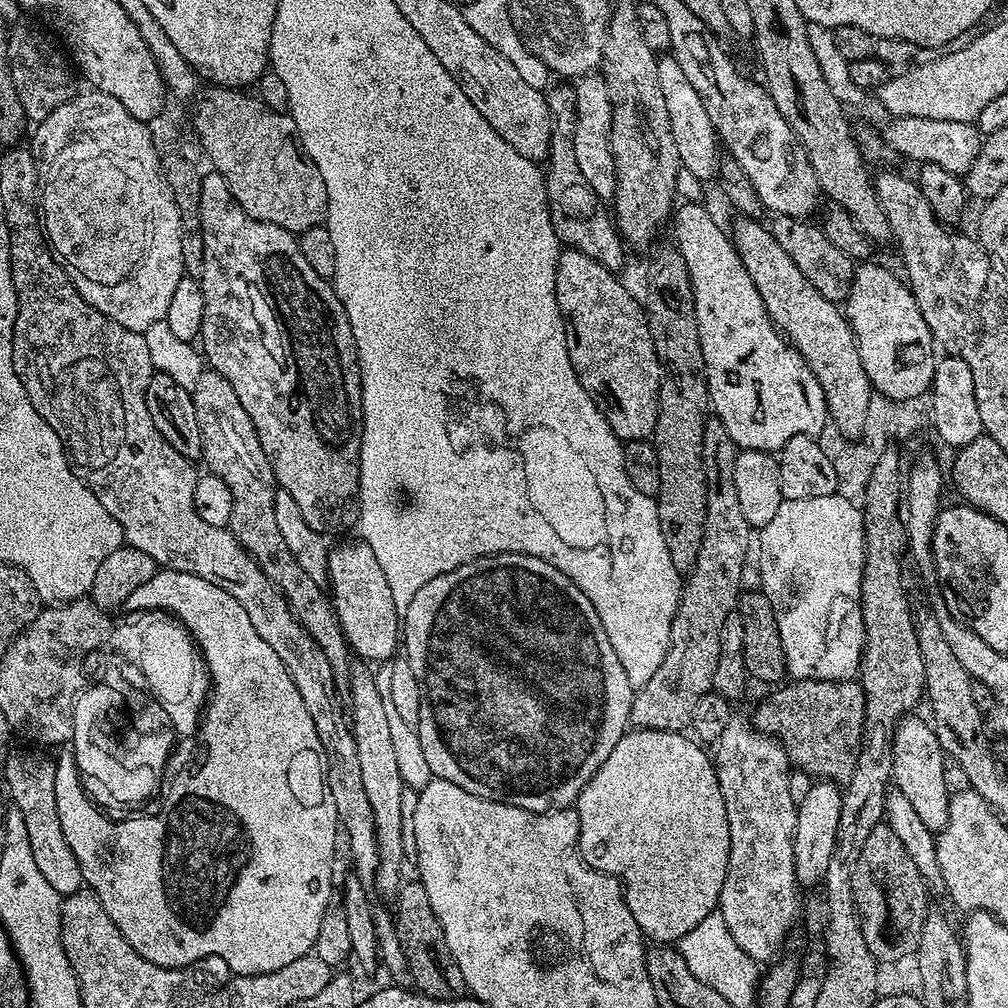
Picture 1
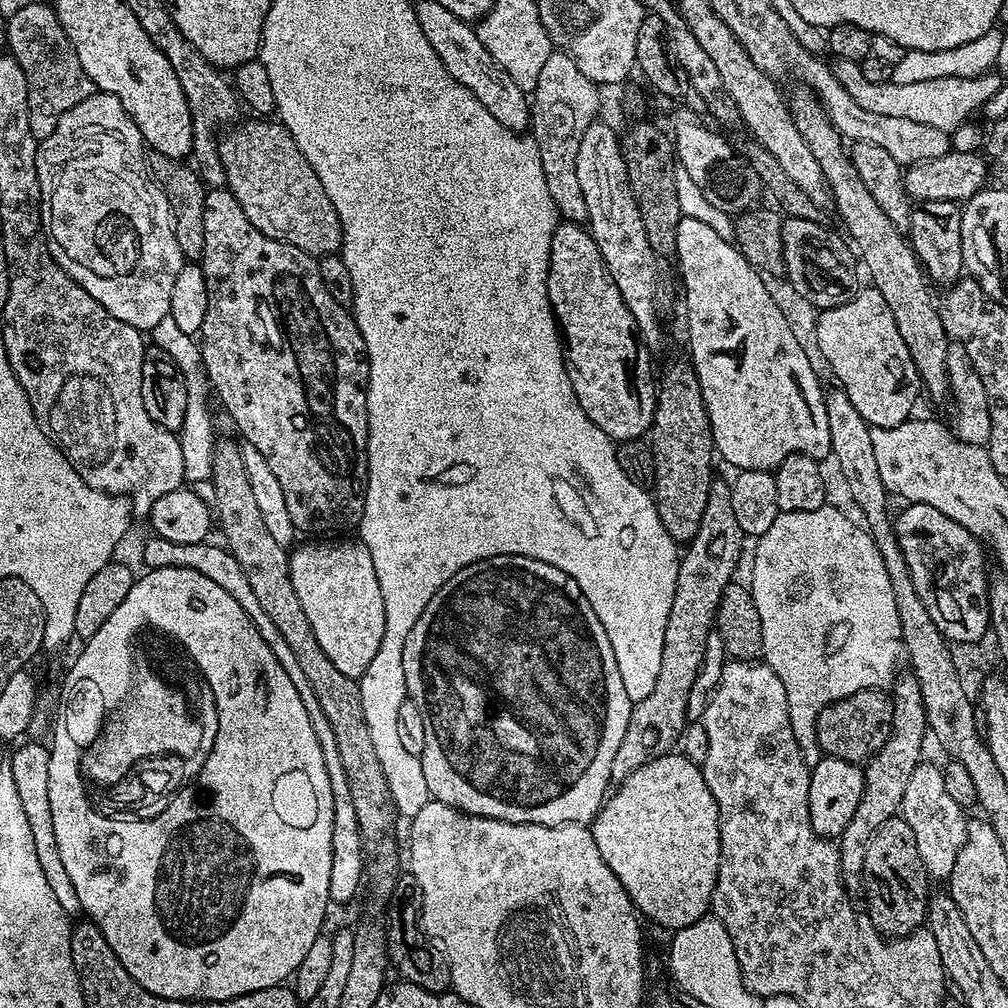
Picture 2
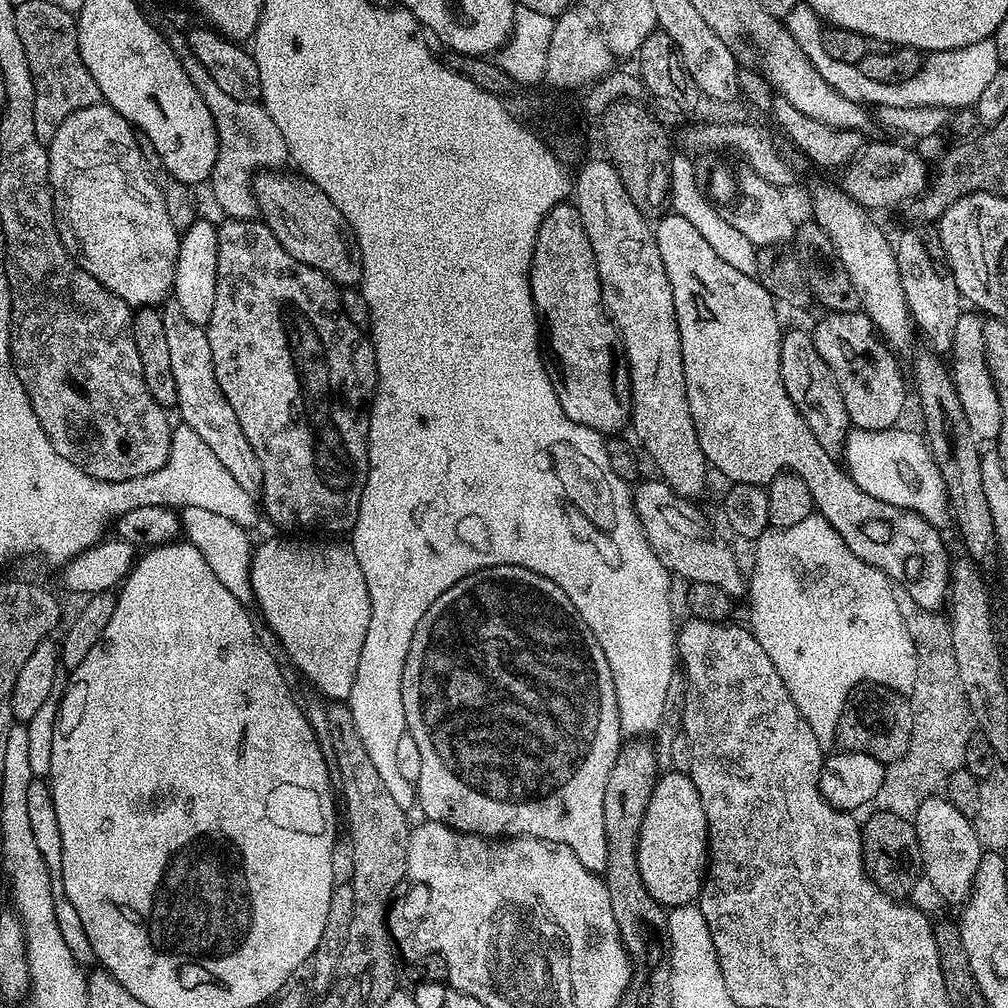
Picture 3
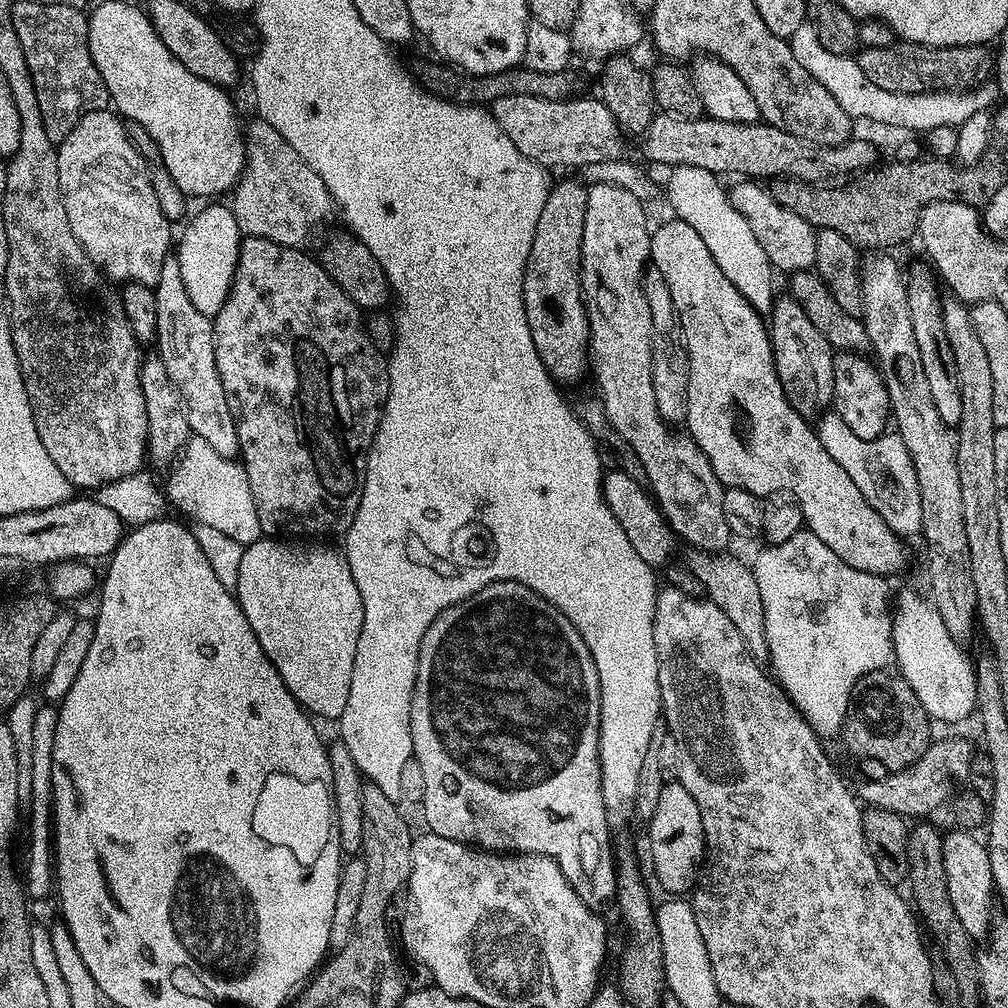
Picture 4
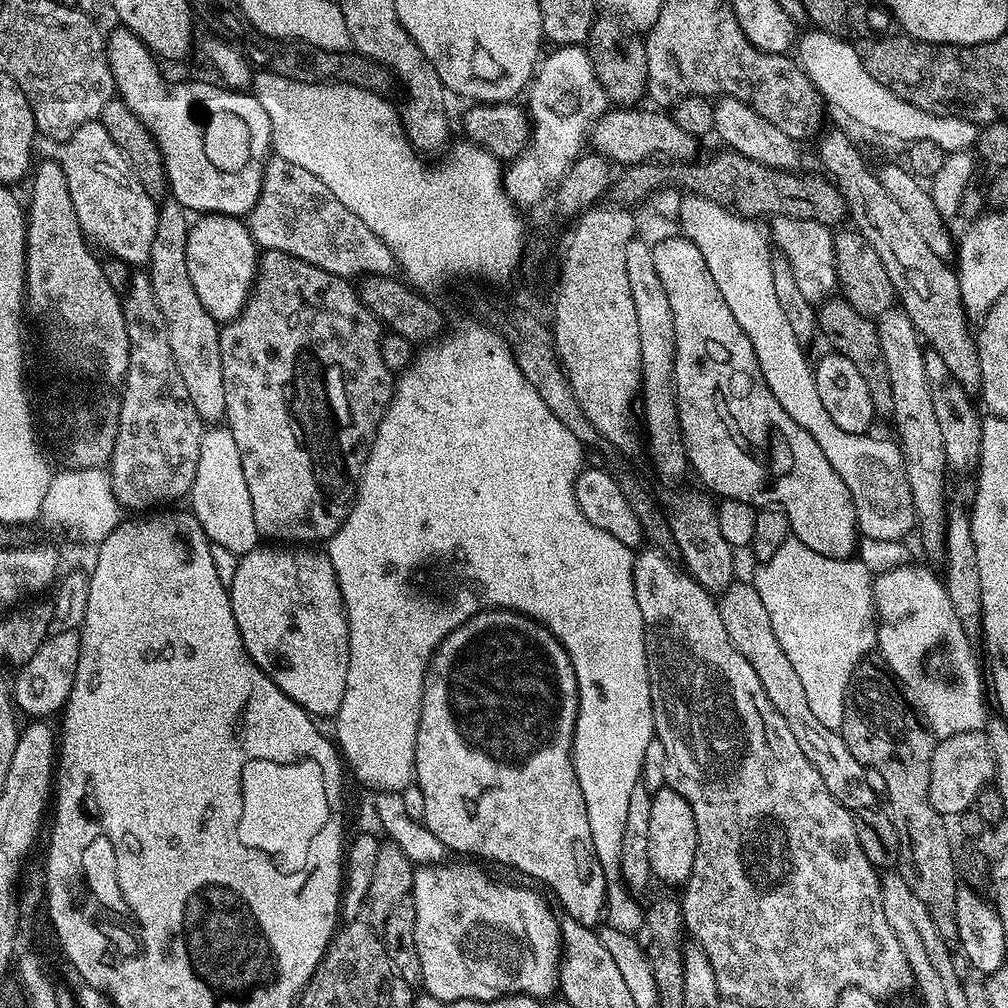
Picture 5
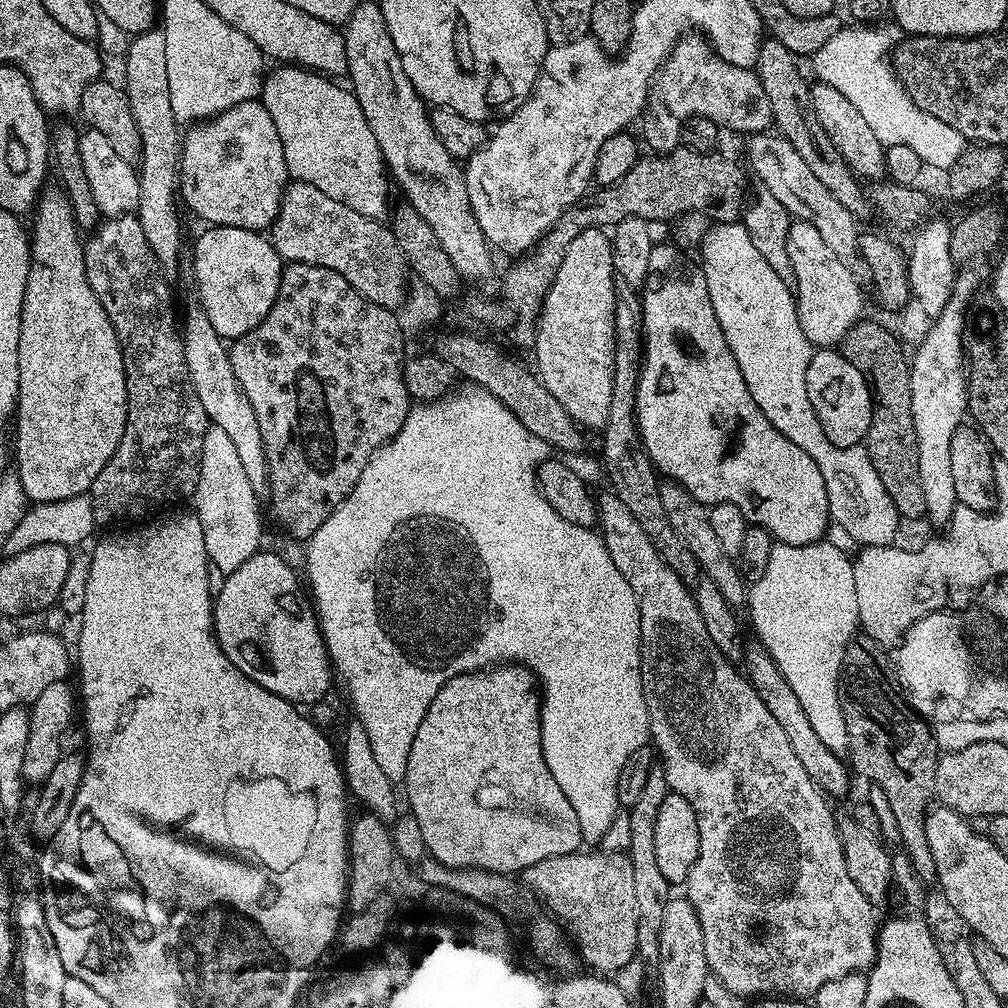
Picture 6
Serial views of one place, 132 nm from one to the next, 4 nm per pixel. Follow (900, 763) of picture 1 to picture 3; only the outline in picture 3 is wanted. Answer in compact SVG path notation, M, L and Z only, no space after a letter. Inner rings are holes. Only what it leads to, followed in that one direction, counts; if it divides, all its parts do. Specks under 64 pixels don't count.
M935 794L928 796L917 808L914 819L916 833L918 834L918 842L920 843L920 853L922 854L922 862L924 863L923 875L928 876L928 880L932 883L932 888L945 900L948 904L963 905L968 897L972 895L972 887L974 886L974 874L978 874L978 866L980 865L980 857L982 855L982 845L975 833L975 828L966 816L962 814L962 810L958 810L958 806L954 806L948 800L947 795Z

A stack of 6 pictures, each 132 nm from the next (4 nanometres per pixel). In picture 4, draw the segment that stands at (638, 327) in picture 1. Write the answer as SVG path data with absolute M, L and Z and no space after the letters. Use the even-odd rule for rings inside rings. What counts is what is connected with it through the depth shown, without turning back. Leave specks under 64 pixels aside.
M560 180L548 189L546 206L538 214L538 226L534 226L534 242L524 267L522 298L526 310L526 322L530 326L532 341L540 361L548 369L557 385L576 384L590 368L588 354L588 312L584 308L584 292L580 289L580 251L582 250L582 226L586 222L586 198L589 185L576 180Z

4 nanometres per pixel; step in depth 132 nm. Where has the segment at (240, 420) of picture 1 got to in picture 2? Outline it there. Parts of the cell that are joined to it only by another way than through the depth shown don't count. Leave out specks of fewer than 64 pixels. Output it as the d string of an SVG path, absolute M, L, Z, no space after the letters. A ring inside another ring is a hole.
M243 466L235 467L217 467L214 472L214 508L218 513L218 528L224 531L223 543L246 572L247 581L250 582L259 605L266 610L267 617L278 626L279 633L294 650L295 659L299 661L300 668L322 705L322 711L330 721L330 727L334 729L334 739L338 742L338 758L342 758L342 766L346 769L346 783L350 786L350 799L358 814L358 830L362 830L365 845L380 844L391 832L396 812L390 800L388 804L390 789L386 786L386 774L382 774L382 762L378 762L374 742L370 742L366 714L362 714L359 683L346 678L346 674L342 674L342 670L338 670L334 662L326 658L326 650L318 646L318 638L314 638L314 630L310 630L310 618L306 618L302 602L294 592L294 582L288 569L289 553L285 545L274 542L274 537L266 530L262 514L254 503L254 490L250 490L246 470Z

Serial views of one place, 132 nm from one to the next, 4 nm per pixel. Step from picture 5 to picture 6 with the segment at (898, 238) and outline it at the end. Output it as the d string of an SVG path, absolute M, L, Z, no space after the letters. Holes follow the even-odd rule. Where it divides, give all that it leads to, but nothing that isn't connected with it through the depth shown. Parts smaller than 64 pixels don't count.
M771 38L760 41L754 71L762 82L762 90L766 90L766 98L770 98L773 125L778 129L779 135L785 136L790 146L798 150L798 155L806 161L806 166L810 166L810 171L818 177L818 182L822 182L822 186L826 186L826 190L830 190L830 194L834 194L834 198L838 198L838 202L842 202L842 206L846 206L846 210L850 210L853 216L863 218L868 208L870 212L870 200L866 195L866 188L865 192L863 188L865 185L852 173L830 138L826 138L826 130L822 130L818 114L814 114L810 80L804 77L800 64L797 56L786 50L782 42Z

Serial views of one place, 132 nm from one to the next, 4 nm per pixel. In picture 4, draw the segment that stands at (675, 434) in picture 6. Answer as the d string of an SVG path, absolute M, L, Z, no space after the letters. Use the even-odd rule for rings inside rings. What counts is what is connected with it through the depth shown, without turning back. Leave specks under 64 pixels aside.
M669 218L665 224L660 224L657 228L655 225L651 238L650 260L658 270L662 270L662 278L666 278L666 286L670 286L670 298L676 307L676 316L680 320L680 330L684 337L684 348L688 352L688 419L686 421L686 432L702 450L702 454L706 454L706 458L710 462L710 466L714 466L714 474L718 474L721 484L729 488L750 490L750 494L761 498L769 496L771 492L786 490L790 494L794 494L794 498L804 515L807 531L815 534L826 546L830 546L830 550L834 550L834 554L838 554L838 558L842 558L842 562L846 562L846 566L854 566L854 570L862 570L885 578L891 578L895 572L902 571L908 556L904 553L904 544L899 540L901 537L898 532L890 526L880 523L879 514L875 512L872 506L867 504L866 499L862 498L862 493L854 486L854 481L842 470L842 466L838 466L838 462L834 462L834 458L830 458L830 454L826 452L817 436L817 429L812 424L808 425L804 421L807 419L792 407L792 402L789 400L787 392L784 391L784 386L780 383L780 376L776 372L776 360L772 357L772 338L769 329L766 327L765 317L753 308L752 303L730 282L730 278L726 278L726 274L722 274L722 266L718 266L718 262L714 262L714 254L710 254L710 250L706 250L706 242L702 242L702 234L697 234L694 231L694 226L686 226L686 222Z

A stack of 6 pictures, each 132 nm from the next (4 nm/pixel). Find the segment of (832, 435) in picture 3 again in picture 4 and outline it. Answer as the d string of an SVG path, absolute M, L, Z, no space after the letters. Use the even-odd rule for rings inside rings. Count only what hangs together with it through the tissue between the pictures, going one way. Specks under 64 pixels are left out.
M791 294L775 297L770 313L770 335L776 372L792 407L804 414L809 414L808 412L814 411L815 408L827 409L832 404L834 349L828 345L826 338L822 338L822 333L814 326L814 322L806 318L806 310L798 306Z

